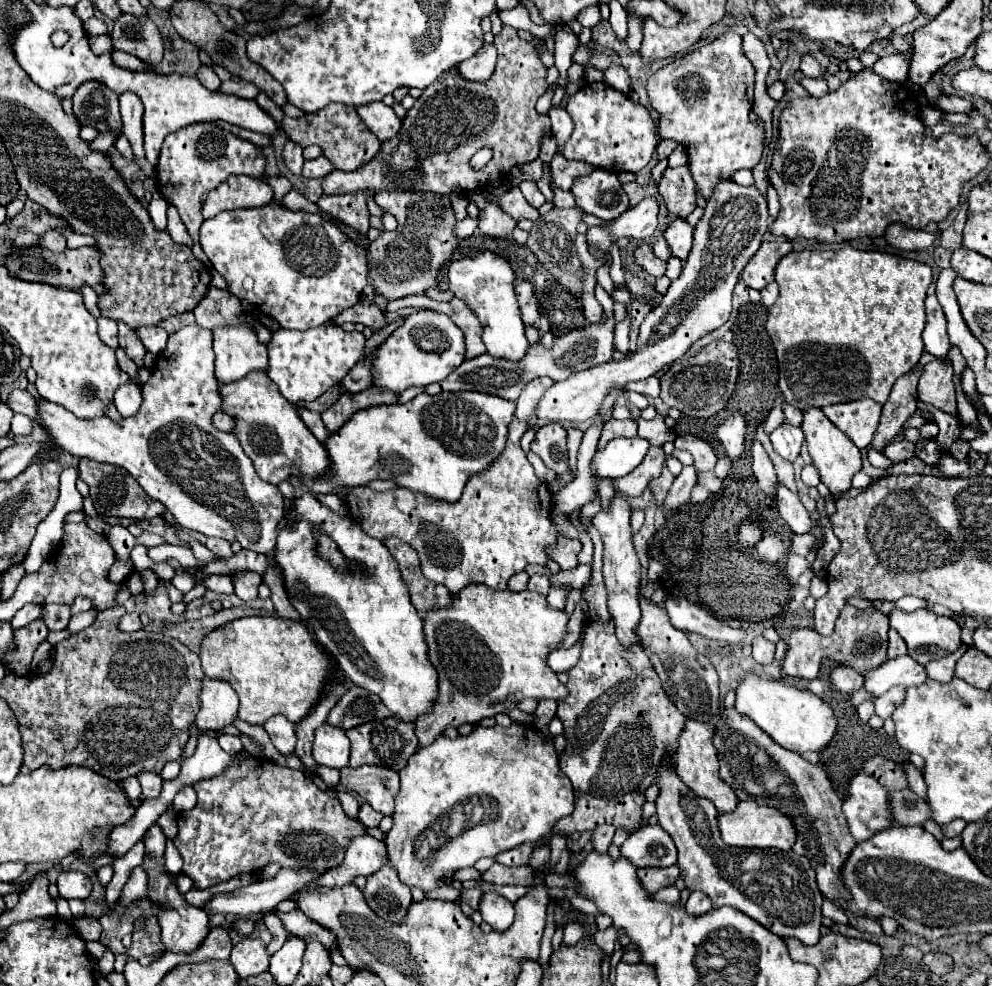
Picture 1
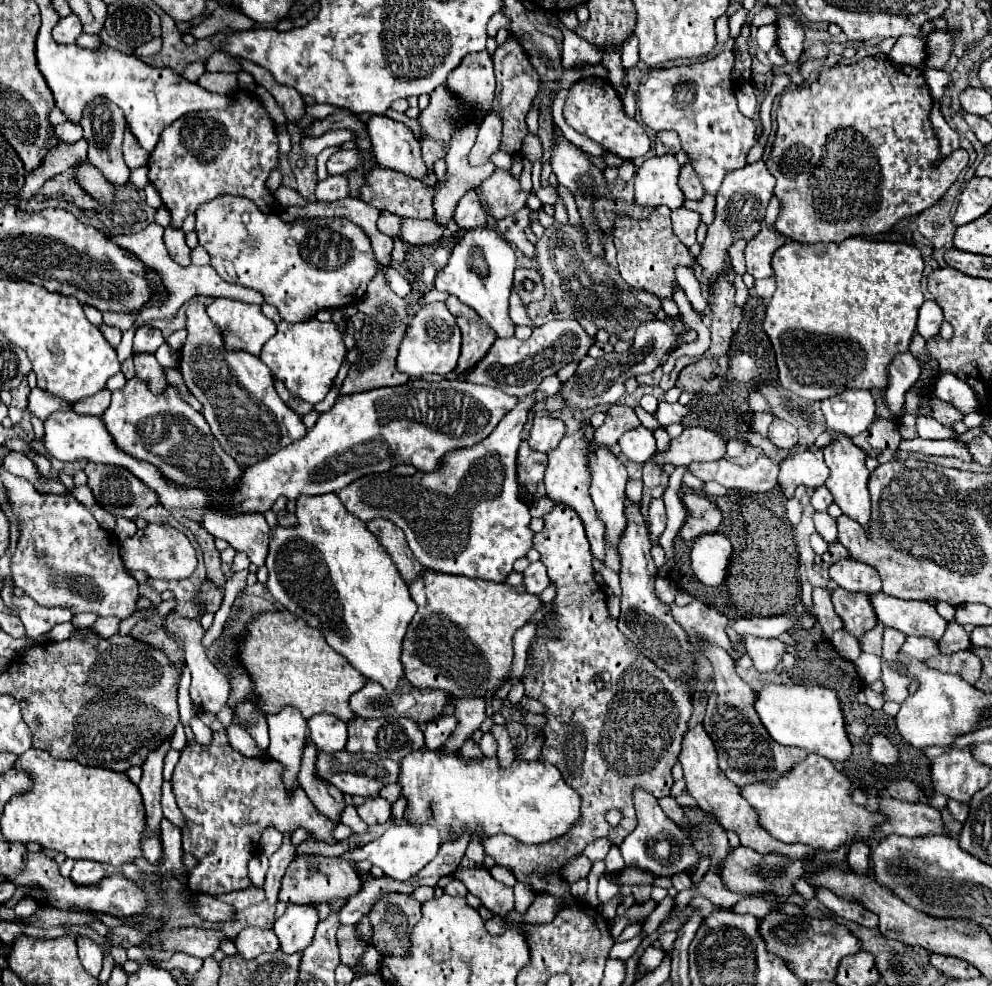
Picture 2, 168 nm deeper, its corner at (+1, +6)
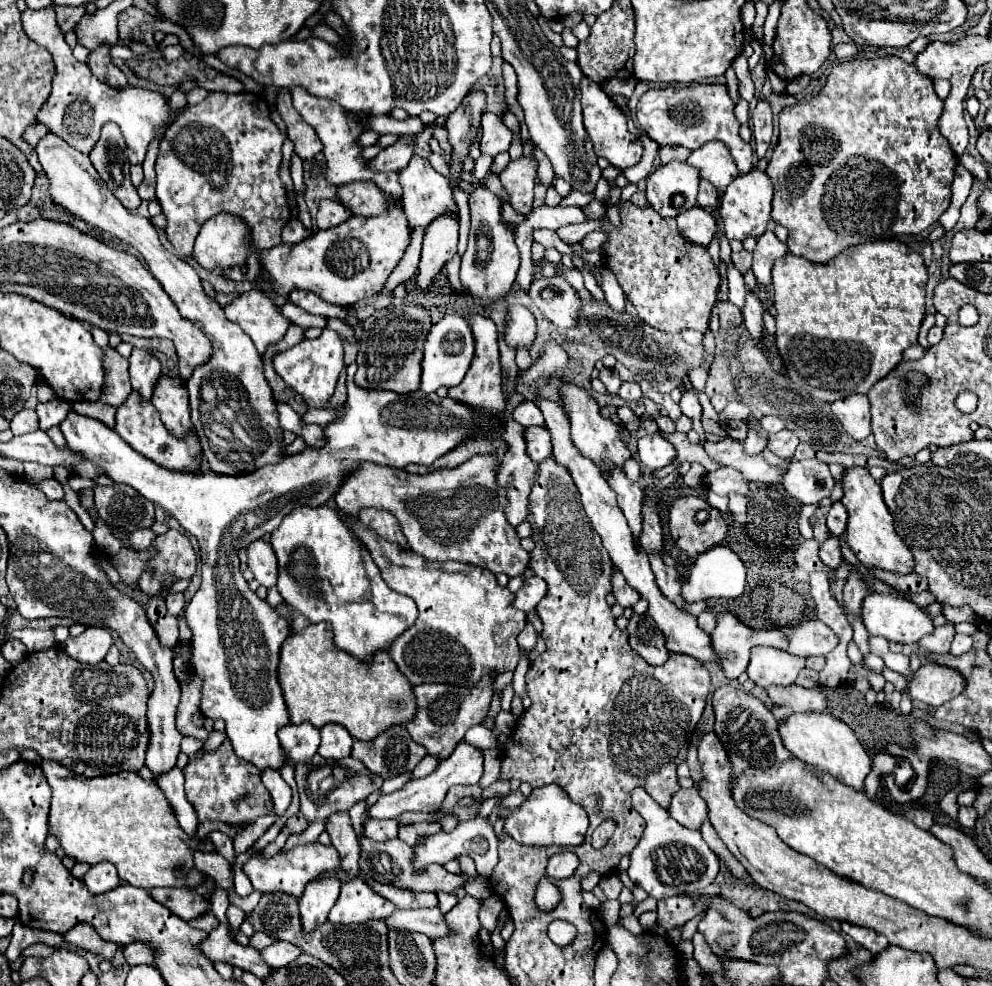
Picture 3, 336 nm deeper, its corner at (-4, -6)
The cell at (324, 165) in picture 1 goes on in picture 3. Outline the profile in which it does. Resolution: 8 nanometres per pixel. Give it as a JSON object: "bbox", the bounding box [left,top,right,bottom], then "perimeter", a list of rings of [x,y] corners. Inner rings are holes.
{"bbox":[369,136,417,170],"perimeter":[[[405,136],[393,146],[387,146],[379,156],[375,156],[369,162],[369,166],[373,170],[401,170],[409,164],[411,156],[415,154],[415,144],[417,144],[415,136]]]}

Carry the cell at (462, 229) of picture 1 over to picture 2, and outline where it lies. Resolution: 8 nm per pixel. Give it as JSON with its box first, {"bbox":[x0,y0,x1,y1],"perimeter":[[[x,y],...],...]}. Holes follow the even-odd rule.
{"bbox":[400,220,446,244],"perimeter":[[[402,220],[400,238],[408,244],[432,244],[444,236],[446,228],[434,220]]]}

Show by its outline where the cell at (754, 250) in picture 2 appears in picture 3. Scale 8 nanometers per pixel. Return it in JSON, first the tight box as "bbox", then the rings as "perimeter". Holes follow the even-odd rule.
{"bbox":[753,230,787,284],"perimeter":[[[765,230],[765,234],[757,240],[757,246],[753,250],[753,274],[759,282],[771,284],[771,266],[777,258],[787,254],[787,244],[779,242],[779,238],[773,234],[773,230]]]}

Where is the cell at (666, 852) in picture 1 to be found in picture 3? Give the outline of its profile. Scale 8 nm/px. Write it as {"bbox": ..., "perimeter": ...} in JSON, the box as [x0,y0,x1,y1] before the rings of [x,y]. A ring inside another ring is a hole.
{"bbox":[627,790,719,900],"perimeter":[[[633,790],[633,806],[647,822],[639,844],[631,852],[631,866],[627,870],[633,884],[641,886],[655,900],[675,894],[701,894],[719,874],[719,858],[709,850],[699,830],[681,826],[667,810],[663,810],[645,790]]]}

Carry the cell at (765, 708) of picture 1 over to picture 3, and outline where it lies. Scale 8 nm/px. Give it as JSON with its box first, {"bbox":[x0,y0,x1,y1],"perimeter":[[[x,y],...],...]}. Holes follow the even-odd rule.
{"bbox":[779,714,873,790],"perimeter":[[[793,714],[783,724],[779,724],[779,734],[785,748],[795,758],[803,760],[823,774],[831,774],[835,780],[847,784],[853,790],[863,790],[863,782],[873,768],[871,754],[867,748],[863,748],[863,744],[845,722],[835,720],[831,714]]]}

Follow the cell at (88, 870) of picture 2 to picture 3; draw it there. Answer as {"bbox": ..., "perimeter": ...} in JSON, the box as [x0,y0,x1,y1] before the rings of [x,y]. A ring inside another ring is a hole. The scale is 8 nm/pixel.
{"bbox":[83,862,121,894],"perimeter":[[[101,862],[101,864],[91,866],[91,870],[83,876],[83,882],[89,888],[89,892],[93,892],[93,894],[109,892],[121,884],[117,870],[111,862]]]}

